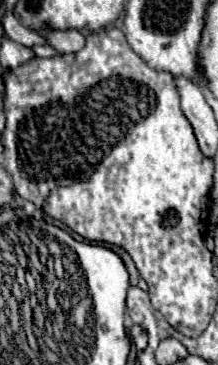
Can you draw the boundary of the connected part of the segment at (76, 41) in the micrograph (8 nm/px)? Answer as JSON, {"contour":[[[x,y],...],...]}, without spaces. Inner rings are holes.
{"contour":[[[43,29],[41,31],[47,37],[47,43],[57,49],[59,53],[75,53],[85,47],[85,37],[71,29],[71,31],[53,31],[53,29]]]}

